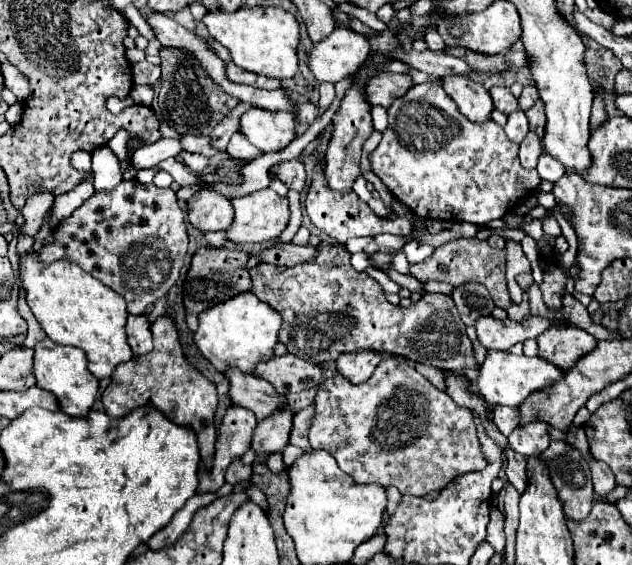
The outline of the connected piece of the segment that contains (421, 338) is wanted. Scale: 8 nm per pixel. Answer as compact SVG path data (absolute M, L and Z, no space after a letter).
M321 243L317 257L309 263L293 267L261 263L251 269L251 291L283 317L279 339L285 343L287 353L319 365L335 361L341 353L371 349L381 355L391 353L411 359L413 363L431 365L441 371L461 373L465 367L479 367L471 353L465 325L449 295L425 293L409 307L391 305L381 285L369 275L355 271L349 257L351 253L343 245Z

